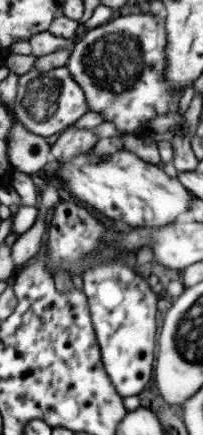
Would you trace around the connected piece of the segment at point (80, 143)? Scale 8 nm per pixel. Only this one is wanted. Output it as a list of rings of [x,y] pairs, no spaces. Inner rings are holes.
[[[68,126],[66,130],[62,130],[56,142],[49,146],[48,153],[54,162],[68,163],[76,154],[90,151],[97,141],[93,130]]]

